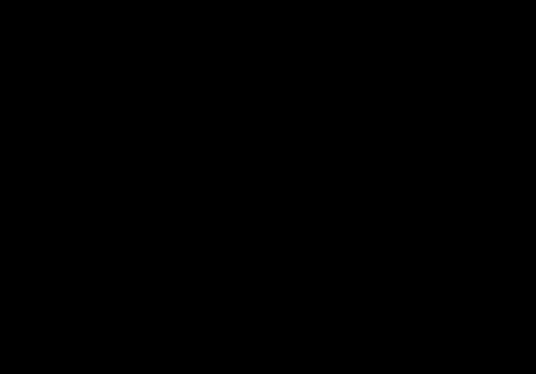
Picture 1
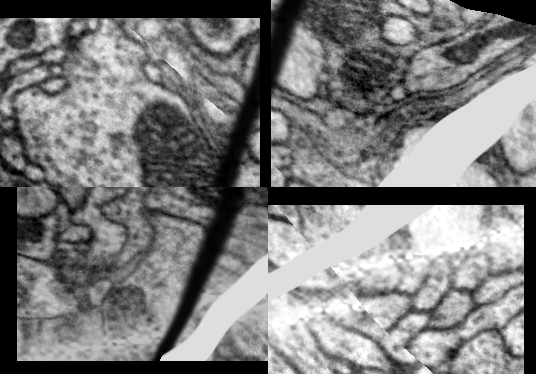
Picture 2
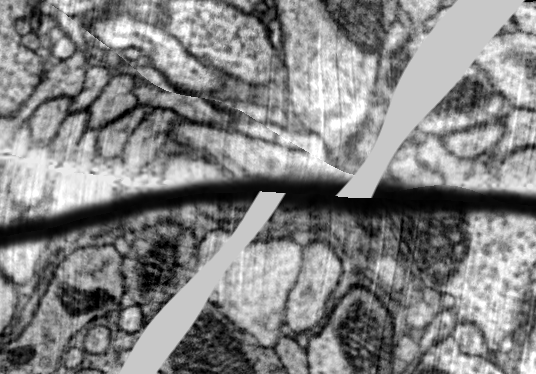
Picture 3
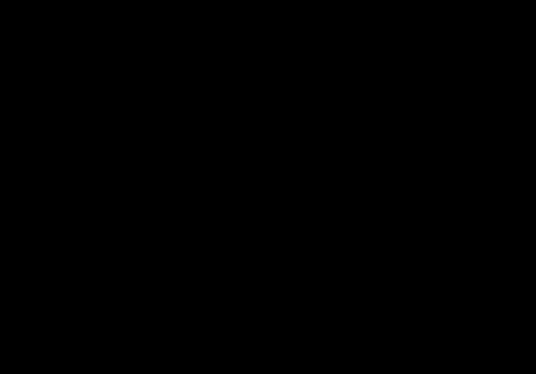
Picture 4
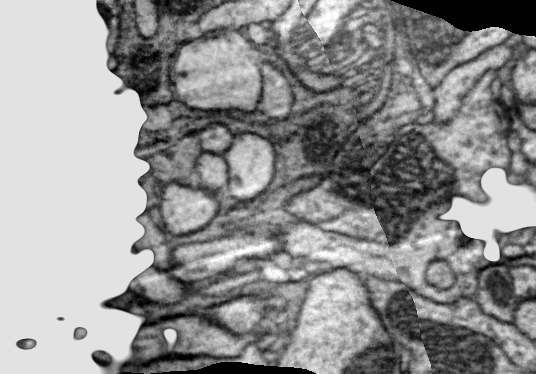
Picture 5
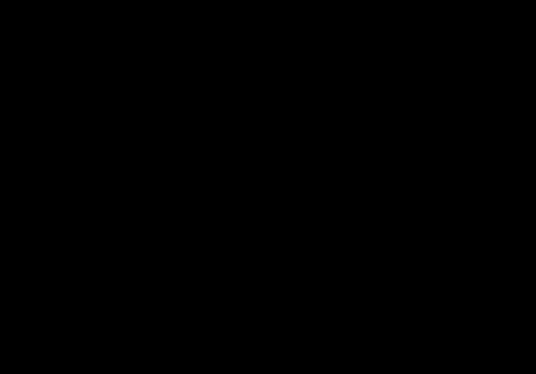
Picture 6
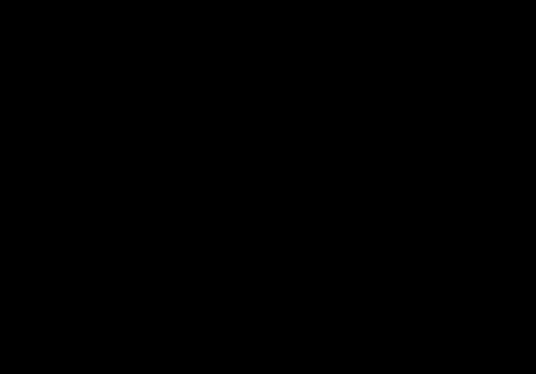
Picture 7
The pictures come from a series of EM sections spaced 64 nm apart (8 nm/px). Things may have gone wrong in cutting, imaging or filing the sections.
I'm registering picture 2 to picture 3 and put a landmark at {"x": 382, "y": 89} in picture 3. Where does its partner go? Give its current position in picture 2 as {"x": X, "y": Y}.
{"x": 130, "y": 268}

